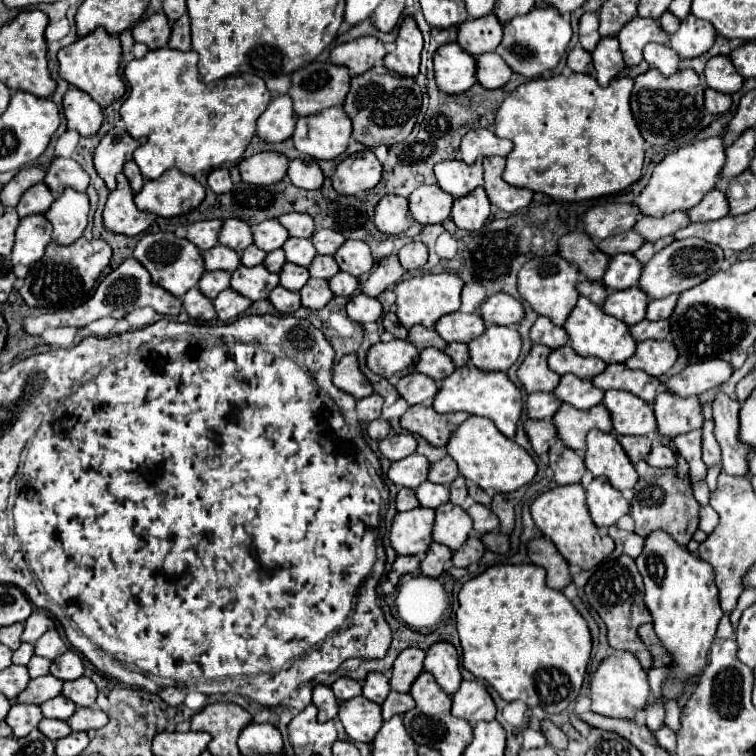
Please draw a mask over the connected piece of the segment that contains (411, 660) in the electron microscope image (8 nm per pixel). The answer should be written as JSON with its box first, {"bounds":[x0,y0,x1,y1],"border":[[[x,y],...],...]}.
{"bounds":[390,647,426,693],"border":[[[408,647],[404,649],[392,667],[392,677],[390,677],[390,687],[394,691],[406,693],[410,689],[410,685],[414,683],[414,679],[422,673],[422,661],[426,657],[426,651],[422,651],[420,647]]]}

